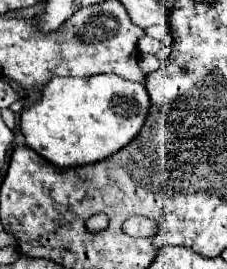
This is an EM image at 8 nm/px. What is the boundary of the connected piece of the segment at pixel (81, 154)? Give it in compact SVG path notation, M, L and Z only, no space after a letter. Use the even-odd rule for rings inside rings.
M117 74L51 78L43 88L41 100L21 112L21 132L27 146L55 166L93 164L113 156L141 132L149 106L147 88Z

